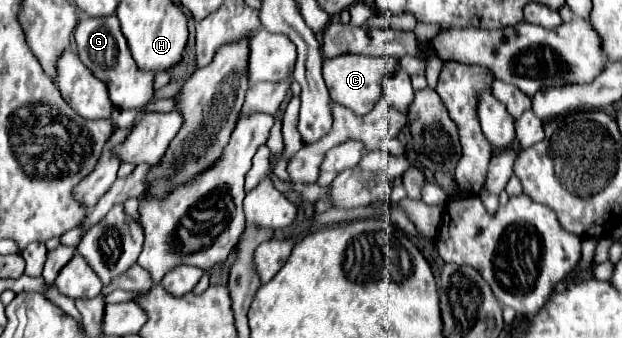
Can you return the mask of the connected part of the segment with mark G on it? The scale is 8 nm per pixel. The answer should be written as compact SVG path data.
M82 17L76 31L74 39L78 43L78 55L80 61L100 79L106 83L110 99L114 107L118 109L134 109L142 107L148 103L154 95L152 83L154 83L154 73L142 73L136 69L136 61L130 55L130 49L126 45L126 39L120 31L120 23L116 17Z

